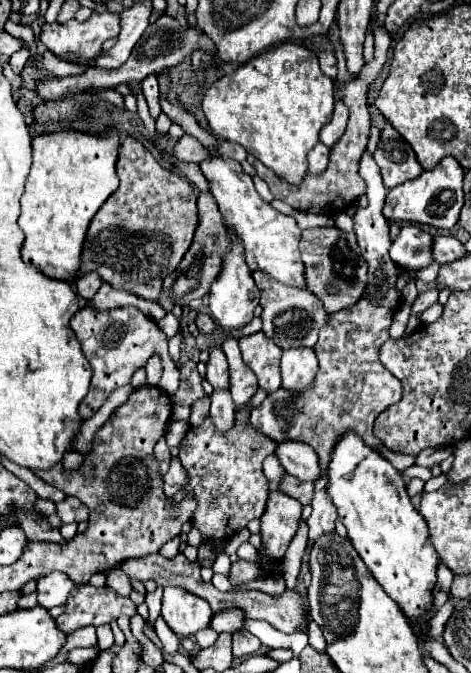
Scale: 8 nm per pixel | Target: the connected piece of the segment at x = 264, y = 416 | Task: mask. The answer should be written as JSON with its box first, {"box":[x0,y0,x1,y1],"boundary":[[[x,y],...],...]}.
{"box":[250,153,402,491],"boundary":[[[364,153],[360,161],[360,175],[368,187],[368,207],[356,209],[352,219],[358,247],[364,261],[368,263],[368,291],[364,291],[364,299],[360,299],[356,307],[348,307],[348,311],[328,315],[328,323],[320,329],[320,337],[316,341],[316,357],[320,361],[320,369],[312,387],[294,397],[290,391],[280,387],[272,395],[268,395],[260,407],[252,409],[250,417],[252,427],[262,431],[276,443],[300,441],[310,445],[318,453],[322,476],[314,482],[314,491],[325,488],[332,449],[336,441],[340,441],[340,437],[348,431],[358,431],[364,443],[378,451],[382,443],[372,435],[374,419],[402,397],[402,383],[392,377],[378,359],[378,349],[390,337],[388,329],[392,323],[392,315],[400,305],[400,293],[396,289],[398,267],[388,257],[392,241],[388,237],[388,219],[382,215],[388,189],[382,185],[380,169],[368,153]]]}

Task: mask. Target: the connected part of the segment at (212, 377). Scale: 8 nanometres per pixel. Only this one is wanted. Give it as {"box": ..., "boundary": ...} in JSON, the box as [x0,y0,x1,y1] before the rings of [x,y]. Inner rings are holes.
{"box":[206,347,230,389],"boundary":[[[212,347],[210,349],[210,359],[206,363],[206,379],[210,381],[210,385],[214,389],[228,389],[230,377],[228,377],[228,363],[226,363],[226,355],[222,353],[220,347]]]}

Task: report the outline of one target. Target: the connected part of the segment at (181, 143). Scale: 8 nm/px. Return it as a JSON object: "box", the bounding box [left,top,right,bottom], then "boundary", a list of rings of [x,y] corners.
{"box":[172,135,208,163],"boundary":[[[182,135],[172,149],[172,155],[182,163],[200,163],[208,157],[208,151],[192,135]]]}

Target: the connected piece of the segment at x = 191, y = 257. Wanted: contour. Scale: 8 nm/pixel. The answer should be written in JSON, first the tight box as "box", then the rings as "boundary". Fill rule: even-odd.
{"box":[156,193,230,311],"boundary":[[[210,193],[198,195],[198,213],[200,213],[200,221],[196,227],[194,241],[192,241],[188,253],[184,255],[184,259],[180,261],[178,269],[164,277],[164,289],[160,293],[160,299],[156,299],[156,303],[160,307],[164,307],[164,311],[172,311],[172,307],[176,307],[176,305],[186,307],[188,303],[208,295],[210,283],[218,277],[220,267],[222,267],[222,257],[230,247],[230,241],[226,237],[224,219],[216,207],[216,199]]]}

